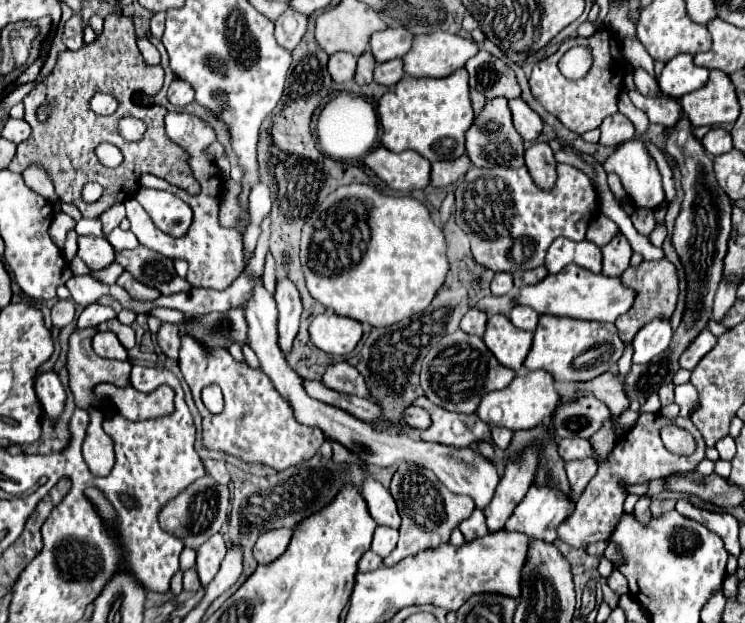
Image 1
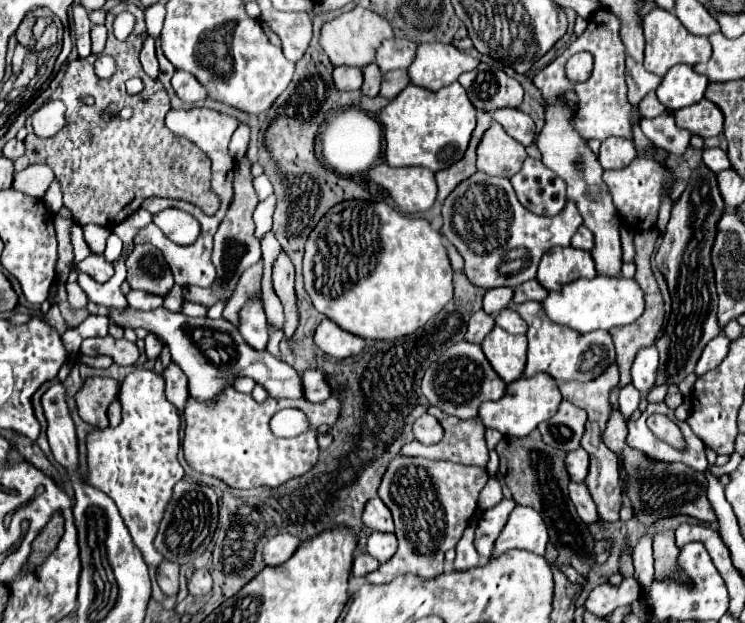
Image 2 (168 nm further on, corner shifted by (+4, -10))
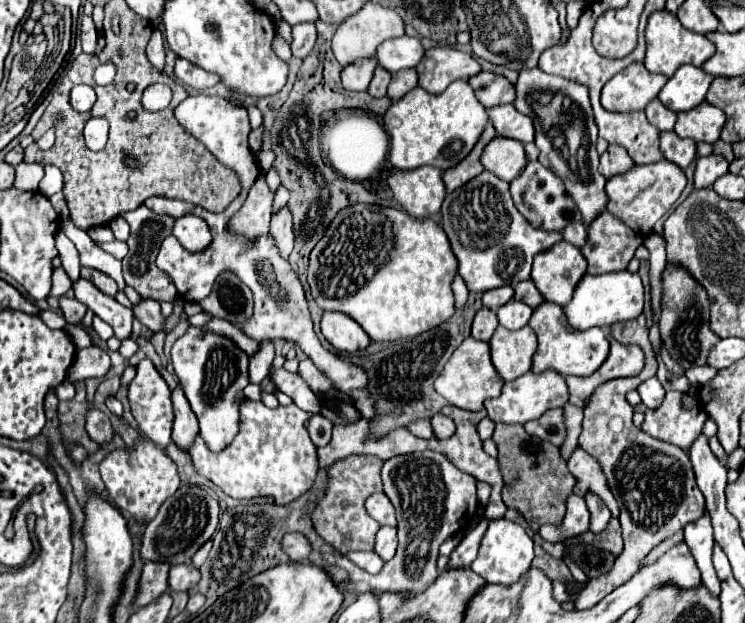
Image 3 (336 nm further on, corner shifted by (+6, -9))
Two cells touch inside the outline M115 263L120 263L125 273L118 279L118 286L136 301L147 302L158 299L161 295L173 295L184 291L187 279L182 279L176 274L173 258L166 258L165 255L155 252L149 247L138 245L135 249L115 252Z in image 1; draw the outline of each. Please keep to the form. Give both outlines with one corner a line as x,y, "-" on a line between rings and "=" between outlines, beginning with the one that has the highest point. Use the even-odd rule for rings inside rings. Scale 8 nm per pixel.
138,245
135,249
115,252
115,263
120,263
125,272
143,283
161,291
161,295
173,295
184,291
187,279
176,274
173,258
=
128,272
122,274
122,276
118,279
117,284
121,287
121,289
125,289
128,295
130,295
132,299
136,299
136,301
153,301
161,296
161,291
152,287
147,287
143,283
140,283
140,281
132,277
132,275

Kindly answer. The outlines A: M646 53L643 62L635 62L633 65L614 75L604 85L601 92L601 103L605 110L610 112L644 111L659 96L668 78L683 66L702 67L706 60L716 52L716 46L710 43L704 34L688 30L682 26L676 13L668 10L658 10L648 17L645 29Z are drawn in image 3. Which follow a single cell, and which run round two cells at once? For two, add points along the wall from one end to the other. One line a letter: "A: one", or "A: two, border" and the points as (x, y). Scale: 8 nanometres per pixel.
A: two, border (642, 62), (654, 74), (663, 74), (668, 77)

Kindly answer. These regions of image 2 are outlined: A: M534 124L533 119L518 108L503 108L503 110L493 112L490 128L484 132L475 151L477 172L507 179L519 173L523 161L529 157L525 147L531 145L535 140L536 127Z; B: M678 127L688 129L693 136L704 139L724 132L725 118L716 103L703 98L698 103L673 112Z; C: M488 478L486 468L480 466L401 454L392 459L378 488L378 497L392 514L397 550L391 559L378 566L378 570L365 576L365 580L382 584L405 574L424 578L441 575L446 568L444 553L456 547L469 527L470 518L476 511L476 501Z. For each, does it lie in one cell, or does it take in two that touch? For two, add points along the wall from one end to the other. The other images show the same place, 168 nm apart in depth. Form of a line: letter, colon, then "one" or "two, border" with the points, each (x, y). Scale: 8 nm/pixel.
A: two, border (493, 120), (509, 134), (524, 148)
B: one
C: one

